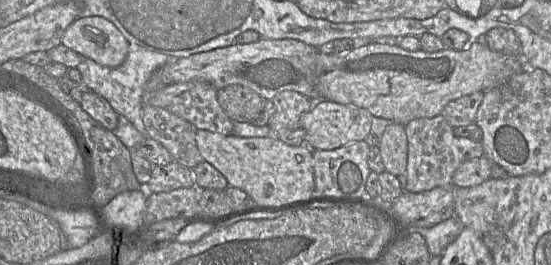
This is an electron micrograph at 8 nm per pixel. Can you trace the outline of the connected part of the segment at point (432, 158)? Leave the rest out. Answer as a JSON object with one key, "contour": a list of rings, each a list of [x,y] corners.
{"contour":[[[442,114],[432,118],[417,118],[405,126],[408,140],[407,184],[404,191],[419,193],[436,187],[453,185],[456,169],[465,161],[483,156],[481,142],[457,137],[454,128]]]}

